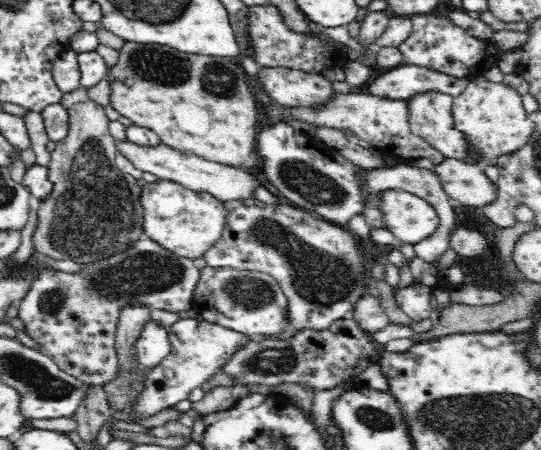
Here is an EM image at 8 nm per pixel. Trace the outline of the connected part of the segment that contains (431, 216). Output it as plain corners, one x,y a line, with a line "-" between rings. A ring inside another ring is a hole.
390,189
381,200
383,224
394,236
396,245
419,244
439,227
437,212
419,196

